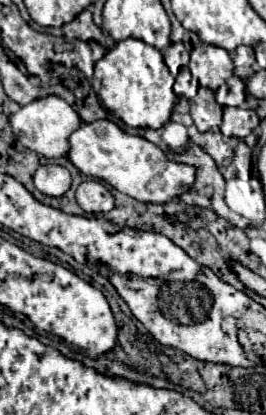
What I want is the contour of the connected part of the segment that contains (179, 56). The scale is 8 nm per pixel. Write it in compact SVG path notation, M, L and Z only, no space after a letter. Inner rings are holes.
M172 43L172 45L166 49L166 53L164 53L164 61L166 61L170 73L172 73L172 75L178 75L178 71L180 71L184 65L188 65L188 51L184 49L182 43Z

